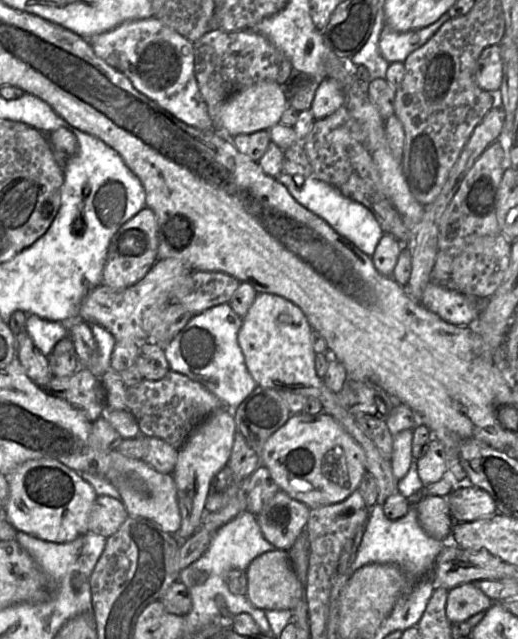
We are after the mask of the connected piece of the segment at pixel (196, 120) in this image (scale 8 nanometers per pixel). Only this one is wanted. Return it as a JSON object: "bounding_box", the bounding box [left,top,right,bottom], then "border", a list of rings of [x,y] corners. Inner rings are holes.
{"bounding_box":[89,16,214,131],"border":[[[153,16],[143,20],[125,22],[110,31],[92,37],[89,42],[94,53],[111,67],[124,74],[138,92],[157,103],[183,123],[203,131],[214,131],[213,119],[208,112],[195,78],[194,48],[190,40]]]}

